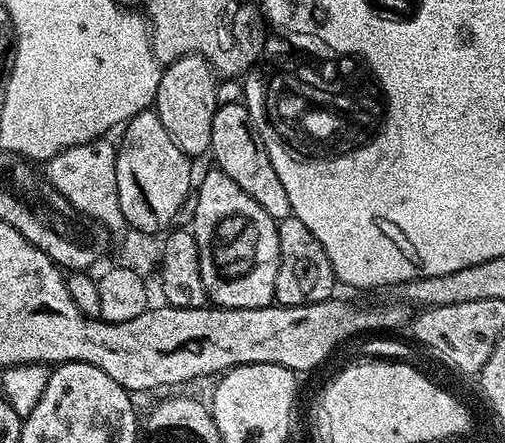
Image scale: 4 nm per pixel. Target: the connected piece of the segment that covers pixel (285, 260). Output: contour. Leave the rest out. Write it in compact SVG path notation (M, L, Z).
M293 214L277 224L279 233L279 273L275 277L276 306L294 307L295 305L315 305L319 301L334 298L333 283L335 276L333 266L315 233L303 225Z

